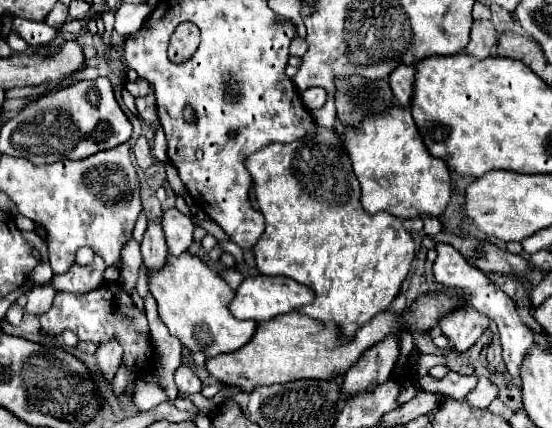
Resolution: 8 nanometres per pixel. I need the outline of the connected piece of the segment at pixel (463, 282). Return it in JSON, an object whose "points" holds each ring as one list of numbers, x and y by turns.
{"points":[[436,243,436,261,434,261,434,277,436,277,436,283,442,285,442,289,446,291,456,291,456,293,462,293,464,299,466,299,466,305,472,305,474,309,478,309,480,313,488,315,492,321,496,321,498,325,498,331,500,331,500,341,502,341,502,357,504,357,504,363,508,367,508,373,510,375,520,375,520,365,522,365,522,359,526,355,526,351,534,345,534,335,532,331,520,321,518,317,518,311,512,303,512,299,496,285,490,281,490,277,466,263,466,259,462,259,462,255,458,255,458,251,446,243]]}

